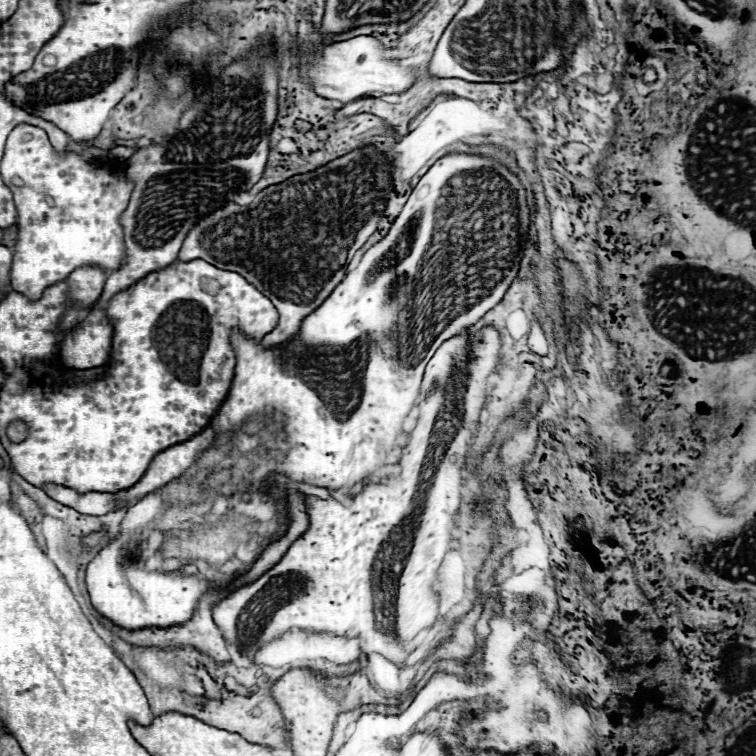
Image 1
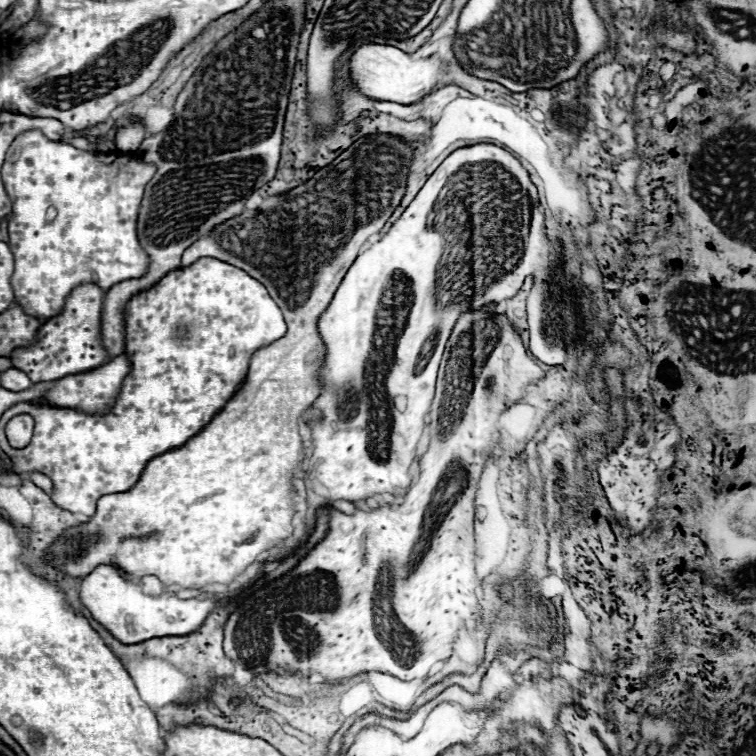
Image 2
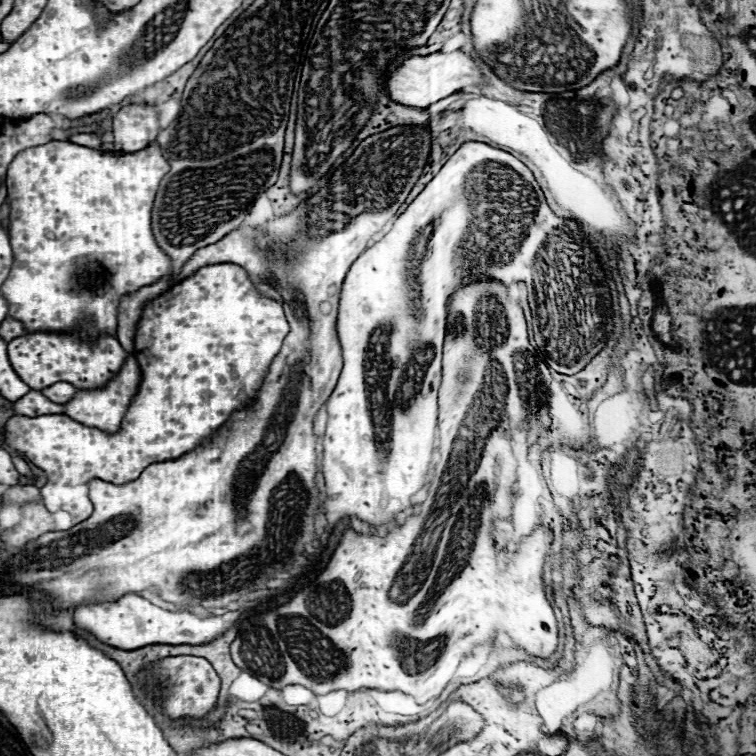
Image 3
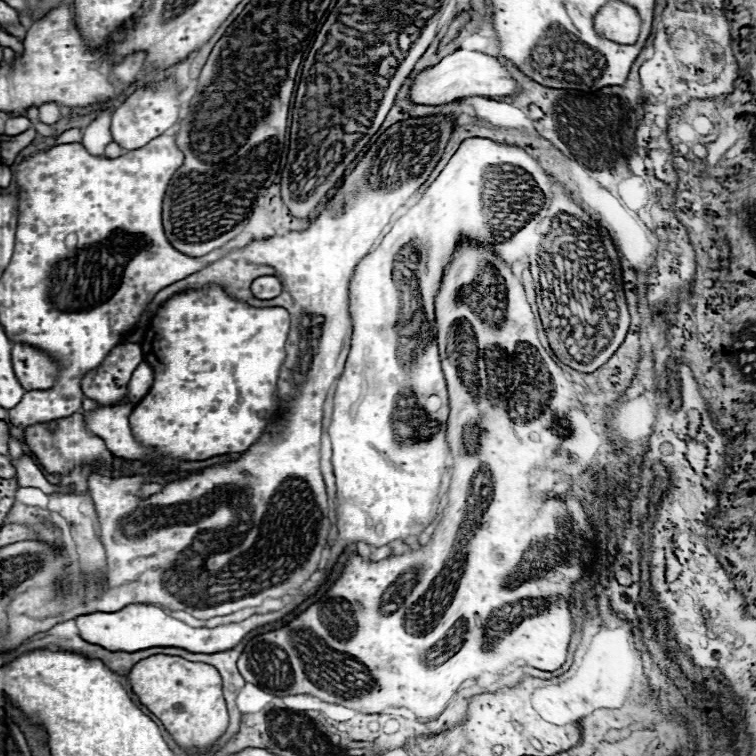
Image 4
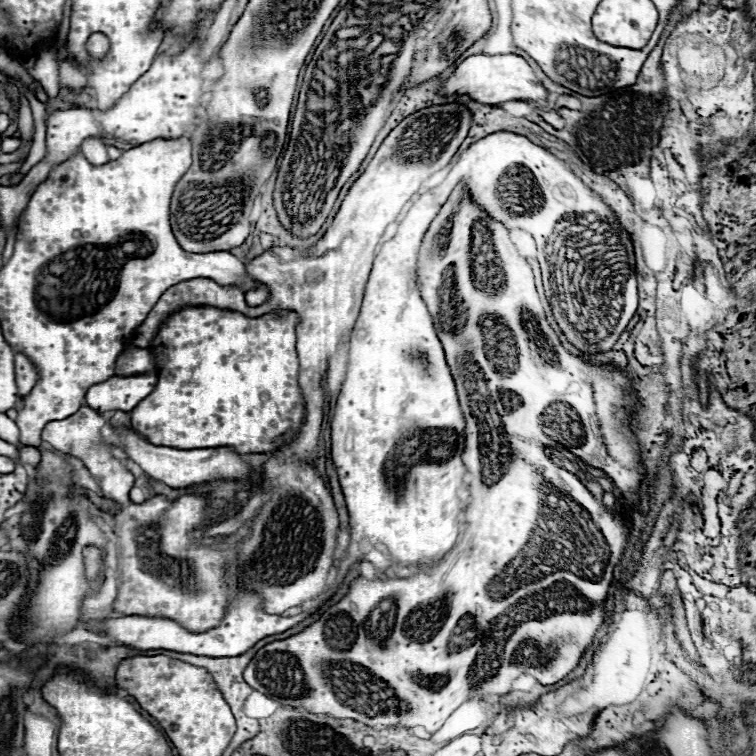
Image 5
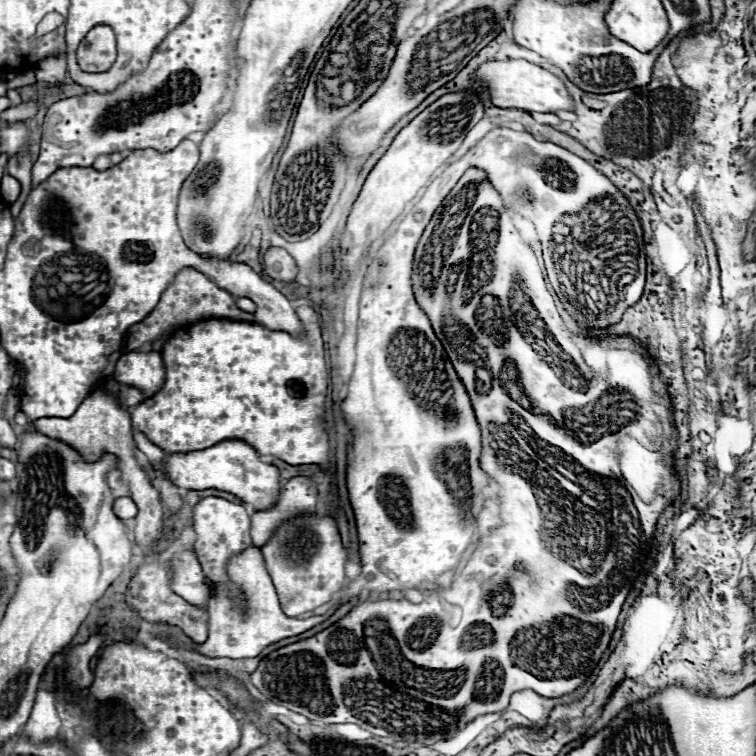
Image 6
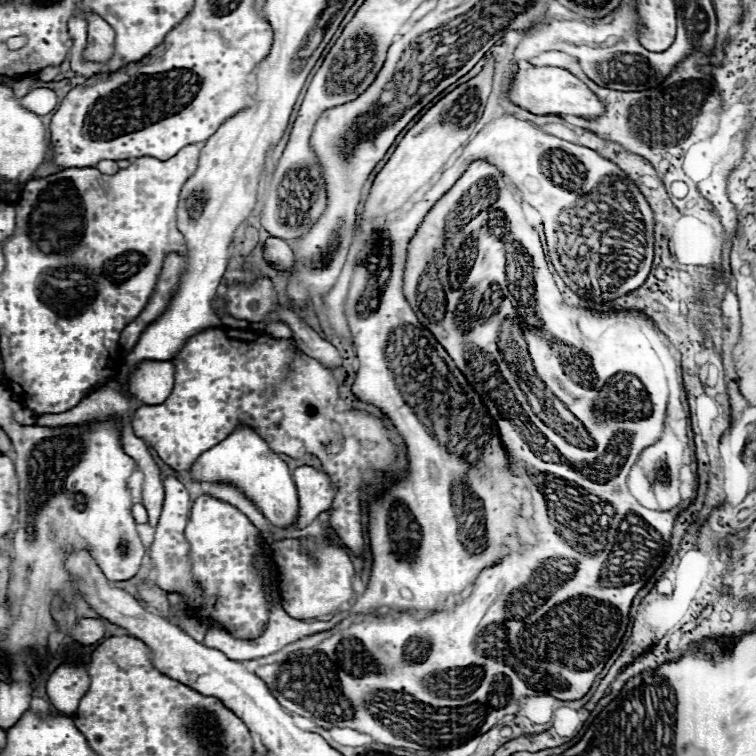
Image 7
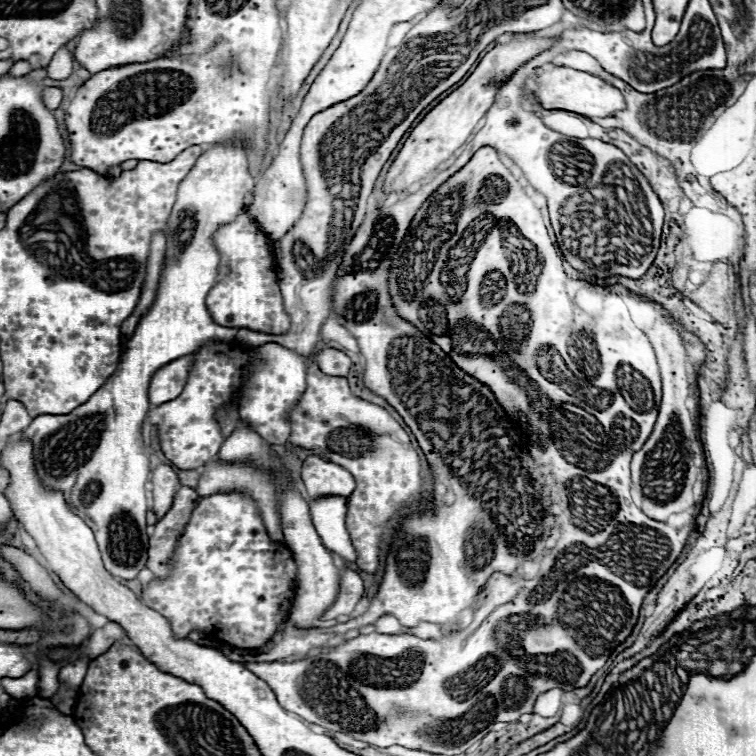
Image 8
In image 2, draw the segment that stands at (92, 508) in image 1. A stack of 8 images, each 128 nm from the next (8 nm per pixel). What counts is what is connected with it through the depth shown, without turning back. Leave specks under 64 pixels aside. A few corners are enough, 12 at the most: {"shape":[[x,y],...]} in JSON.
{"shape":[[38,472],[26,474],[38,488],[52,494],[52,480]]}

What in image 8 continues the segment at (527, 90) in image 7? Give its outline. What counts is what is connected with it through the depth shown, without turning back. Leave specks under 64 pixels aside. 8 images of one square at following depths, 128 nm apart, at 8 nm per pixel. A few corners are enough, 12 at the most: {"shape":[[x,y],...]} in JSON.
{"shape":[[556,66],[532,94],[546,110],[606,118],[626,108],[616,88]]}

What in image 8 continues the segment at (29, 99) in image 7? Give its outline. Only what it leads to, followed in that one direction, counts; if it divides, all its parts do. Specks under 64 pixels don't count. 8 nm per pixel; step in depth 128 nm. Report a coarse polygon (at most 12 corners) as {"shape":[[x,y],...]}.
{"shape":[[44,88],[42,102],[56,110],[62,102],[60,88]]}

